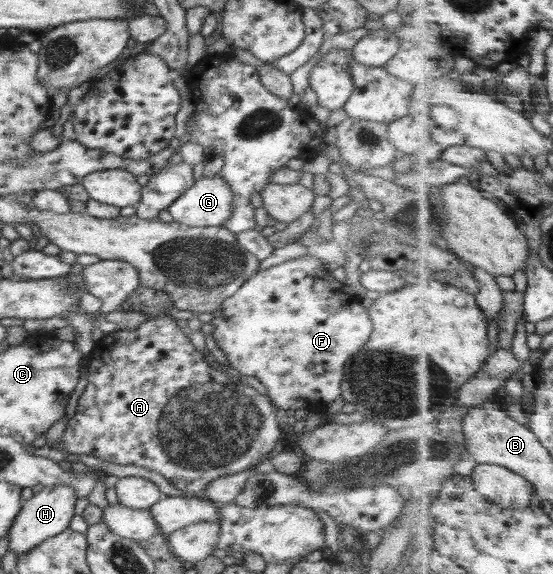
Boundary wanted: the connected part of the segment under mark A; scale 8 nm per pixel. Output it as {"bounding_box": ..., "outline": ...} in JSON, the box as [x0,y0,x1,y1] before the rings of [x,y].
{"bounding_box":[52,286,282,493],"outline":[[[139,286],[132,296],[120,306],[120,311],[124,312],[141,312],[148,316],[148,321],[140,323],[134,331],[127,331],[121,327],[117,327],[113,333],[108,333],[105,338],[95,343],[94,350],[89,355],[88,384],[84,387],[84,391],[78,400],[76,414],[70,419],[67,429],[62,434],[62,438],[58,442],[54,442],[52,448],[65,451],[66,453],[74,453],[74,455],[94,455],[104,461],[110,463],[118,463],[118,465],[138,465],[145,467],[150,471],[156,471],[162,474],[174,487],[189,491],[190,493],[204,493],[206,486],[213,479],[246,471],[254,468],[260,461],[266,459],[276,447],[281,439],[282,431],[278,426],[276,412],[278,408],[272,405],[271,400],[261,395],[255,388],[242,381],[232,380],[225,373],[213,369],[205,361],[204,356],[198,352],[188,335],[184,335],[181,324],[178,320],[173,319],[165,312],[166,305],[173,306],[170,294],[166,294],[164,290],[154,291],[144,286]]]}

